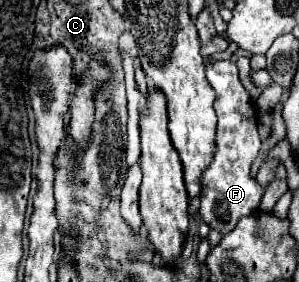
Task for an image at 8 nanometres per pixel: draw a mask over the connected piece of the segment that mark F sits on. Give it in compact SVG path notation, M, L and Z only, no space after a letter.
M231 61L211 63L207 65L207 79L215 89L215 113L219 117L219 123L215 139L217 151L213 163L203 173L199 215L211 229L217 229L225 235L237 225L241 217L251 215L259 209L265 189L251 175L251 165L259 153L261 139L257 133L257 111L247 89L239 81L237 65Z

